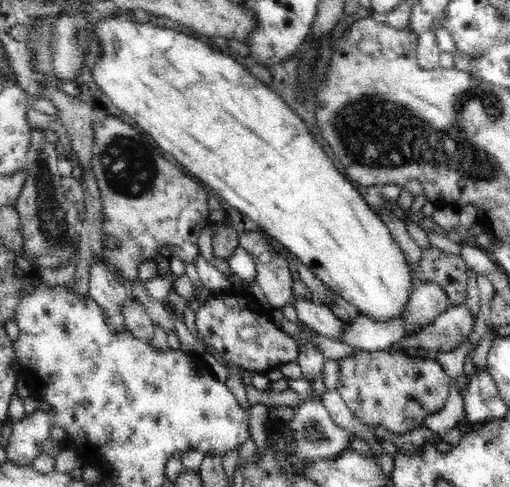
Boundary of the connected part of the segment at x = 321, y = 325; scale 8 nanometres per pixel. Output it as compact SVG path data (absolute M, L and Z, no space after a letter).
M294 296L290 302L292 302L296 312L298 312L300 323L331 340L343 341L346 324L323 303Z

